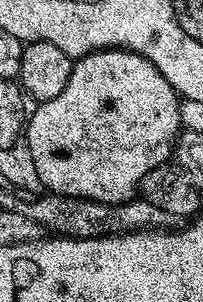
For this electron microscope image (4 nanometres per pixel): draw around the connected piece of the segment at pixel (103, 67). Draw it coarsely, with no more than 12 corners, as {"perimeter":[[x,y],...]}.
{"perimeter":[[91,51],[26,119],[53,195],[125,203],[173,158],[181,96]]}

